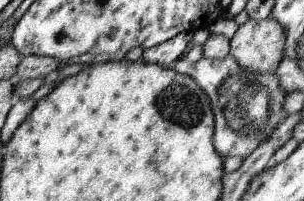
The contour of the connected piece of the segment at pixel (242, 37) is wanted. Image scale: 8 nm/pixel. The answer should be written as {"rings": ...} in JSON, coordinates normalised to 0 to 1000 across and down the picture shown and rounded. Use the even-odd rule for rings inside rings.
{"rings":[[[908,90],[849,104],[822,95],[786,134],[757,199],[757,274],[826,363],[908,363],[934,299],[938,239],[947,214],[947,154]]]}

